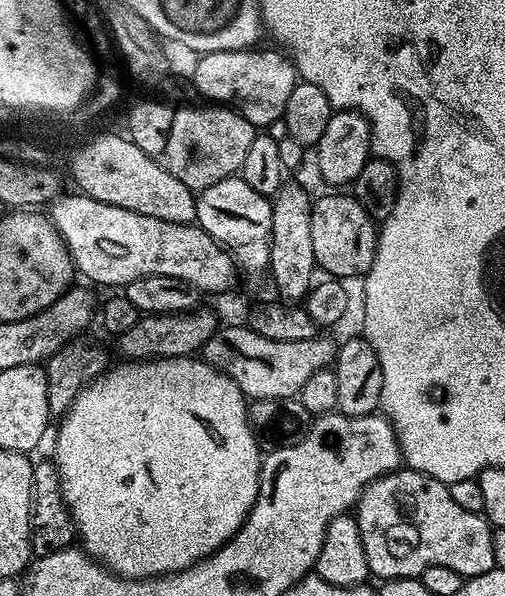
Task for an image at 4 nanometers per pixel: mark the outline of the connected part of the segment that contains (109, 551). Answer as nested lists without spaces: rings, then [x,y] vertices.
[[[155,357],[152,361],[132,361],[127,360],[126,365],[115,364],[113,367],[107,368],[106,372],[96,380],[91,381],[84,391],[80,391],[80,395],[76,395],[76,399],[72,403],[72,407],[61,418],[62,426],[58,429],[58,438],[54,441],[54,454],[52,460],[58,467],[58,482],[62,485],[62,494],[64,495],[64,503],[66,509],[70,512],[70,518],[74,521],[77,540],[80,542],[81,548],[85,549],[95,561],[111,569],[113,573],[119,573],[121,577],[163,577],[165,573],[179,573],[182,569],[192,567],[197,561],[203,561],[208,555],[215,553],[224,543],[228,543],[228,539],[232,539],[232,535],[236,535],[236,531],[240,531],[240,527],[244,523],[244,519],[252,511],[252,507],[256,503],[256,495],[258,494],[258,476],[262,470],[262,457],[260,450],[260,442],[253,429],[250,428],[250,419],[248,416],[248,401],[242,396],[240,387],[236,387],[236,383],[232,383],[232,379],[228,379],[228,375],[224,375],[220,371],[216,371],[206,361],[193,357]]]

